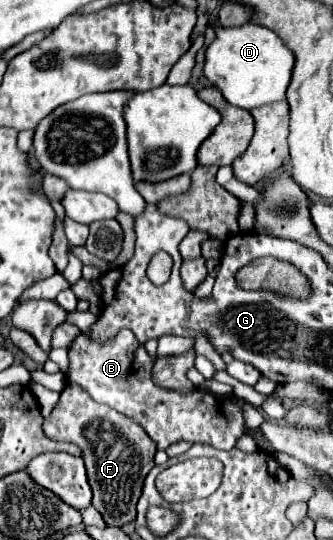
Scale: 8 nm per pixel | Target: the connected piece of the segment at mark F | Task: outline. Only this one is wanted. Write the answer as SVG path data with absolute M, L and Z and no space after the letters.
M69 382L65 386L65 390L61 392L61 398L59 398L55 410L51 412L49 418L45 418L43 430L49 438L75 442L83 450L83 460L87 466L89 484L93 488L93 502L97 506L97 510L103 516L107 516L109 524L135 520L135 506L141 496L143 480L149 474L149 470L155 466L151 462L157 452L157 444L153 444L153 440L149 440L149 436L145 436L145 430L141 428L141 424L137 424L135 420L127 420L127 416L121 416L119 412L107 412L105 404L97 404L95 400L89 400L89 394L79 384Z

